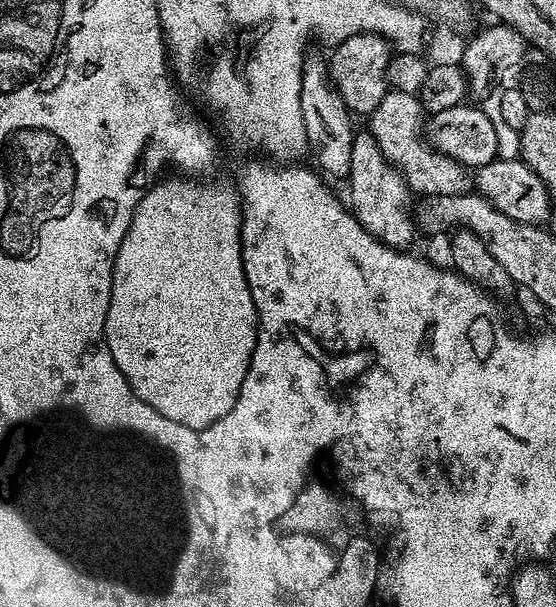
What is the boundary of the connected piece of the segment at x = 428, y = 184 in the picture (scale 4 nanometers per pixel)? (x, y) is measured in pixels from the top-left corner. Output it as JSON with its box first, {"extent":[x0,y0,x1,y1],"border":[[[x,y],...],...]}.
{"extent":[368,90,470,196],"border":[[[390,90],[383,101],[368,116],[368,134],[375,137],[383,157],[405,177],[410,192],[418,196],[464,195],[470,190],[470,172],[460,163],[433,148],[427,138],[427,115],[420,98],[411,93]]]}

